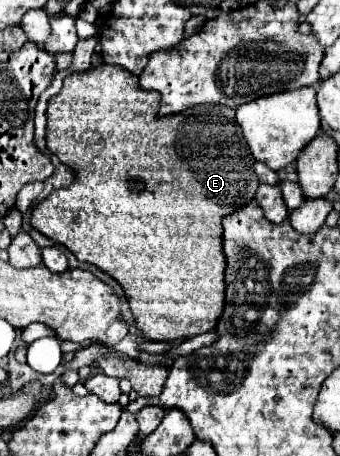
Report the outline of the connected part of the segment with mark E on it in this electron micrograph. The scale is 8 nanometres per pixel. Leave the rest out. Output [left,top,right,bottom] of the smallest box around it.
[31,64,259,340]

